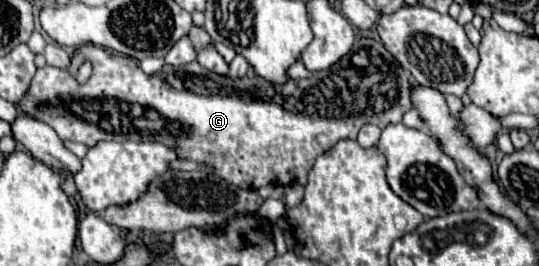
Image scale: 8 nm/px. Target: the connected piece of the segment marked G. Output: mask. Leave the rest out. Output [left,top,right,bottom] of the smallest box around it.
[16,37,414,189]

